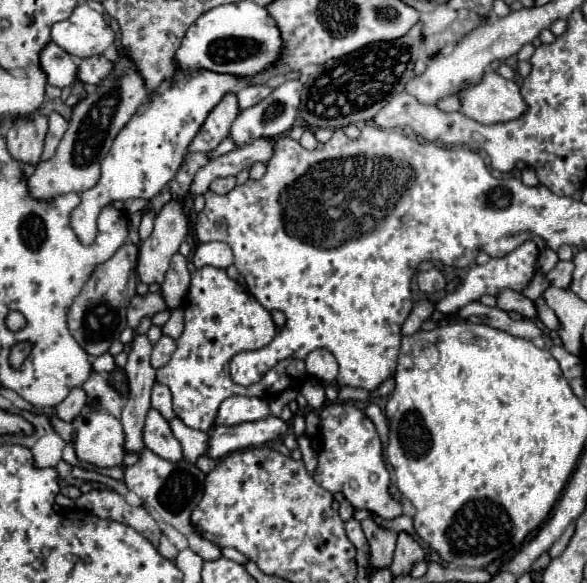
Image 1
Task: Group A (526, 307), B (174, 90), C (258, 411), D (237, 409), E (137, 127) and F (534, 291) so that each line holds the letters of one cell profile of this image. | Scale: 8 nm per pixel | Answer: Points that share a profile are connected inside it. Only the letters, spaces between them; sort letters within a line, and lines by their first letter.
A
B E
C D
F

